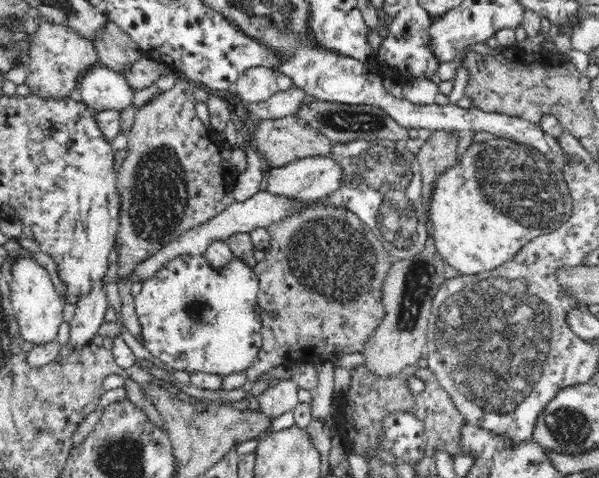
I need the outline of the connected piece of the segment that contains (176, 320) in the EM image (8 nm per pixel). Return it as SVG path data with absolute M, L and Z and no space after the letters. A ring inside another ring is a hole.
M179 256L173 258L166 266L163 266L154 278L149 278L142 283L142 290L134 298L135 313L137 314L137 320L141 324L141 339L137 340L145 347L153 357L157 357L166 366L172 367L175 370L186 371L189 374L192 373L211 373L219 375L229 375L231 373L239 373L240 371L246 371L247 367L251 363L255 362L257 354L260 353L262 347L262 325L260 320L260 314L255 311L257 307L257 295L258 295L259 280L257 276L251 272L251 267L247 266L243 260L239 258L233 258L223 269L213 270L209 266L209 262L206 260L206 256Z

